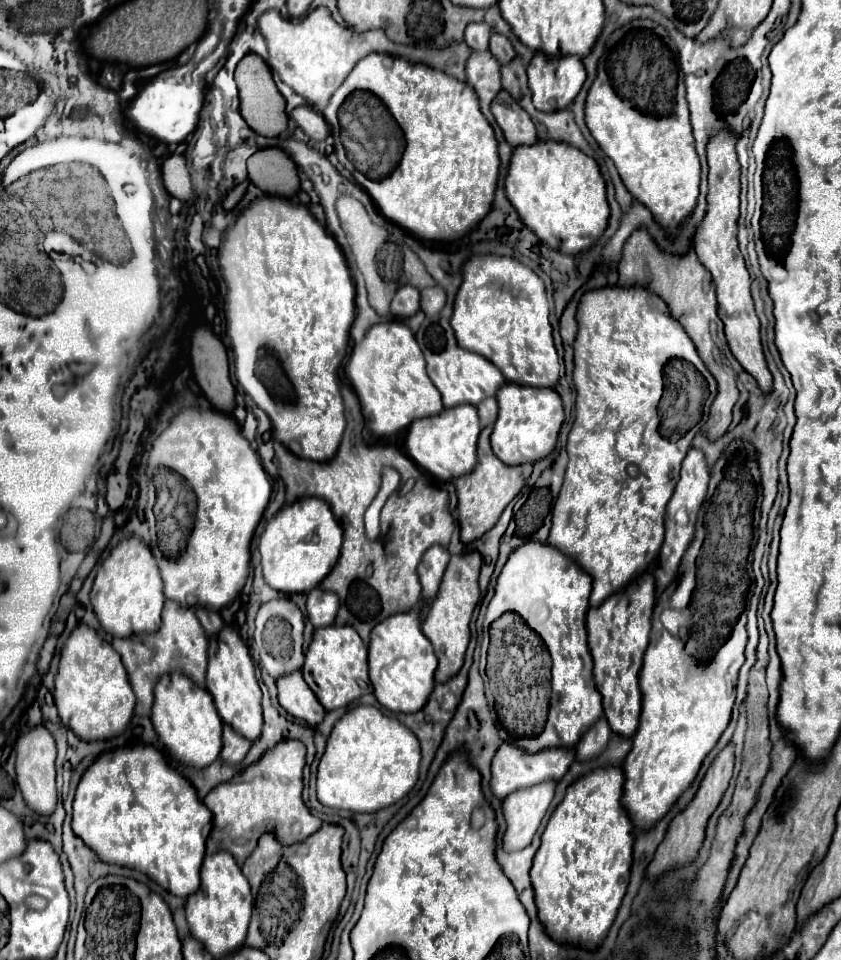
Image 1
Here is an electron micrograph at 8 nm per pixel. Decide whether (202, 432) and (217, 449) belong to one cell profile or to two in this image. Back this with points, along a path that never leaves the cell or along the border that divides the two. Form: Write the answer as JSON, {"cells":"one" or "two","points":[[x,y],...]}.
{"cells":"one","points":[[208,443]]}

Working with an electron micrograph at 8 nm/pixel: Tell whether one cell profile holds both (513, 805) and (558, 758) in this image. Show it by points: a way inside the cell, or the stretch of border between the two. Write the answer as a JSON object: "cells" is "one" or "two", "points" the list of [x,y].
{"cells":"two","points":[[502,800],[506,799],[507,795],[510,795],[513,791],[538,785],[543,781],[555,780],[557,782]]}

